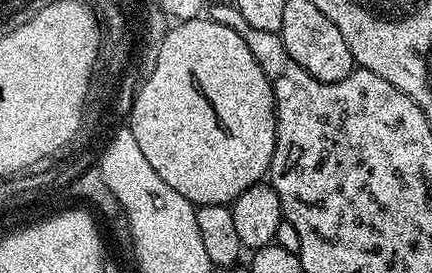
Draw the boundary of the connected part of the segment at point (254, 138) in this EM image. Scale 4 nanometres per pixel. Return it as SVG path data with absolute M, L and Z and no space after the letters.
M210 17L176 22L164 37L155 61L150 64L150 69L151 72L146 72L134 95L129 129L138 136L140 143L138 147L141 153L145 153L145 161L149 161L157 177L161 177L161 181L165 181L169 189L177 189L181 197L188 199L196 208L201 208L205 205L230 205L237 197L241 197L241 193L245 193L245 189L249 189L255 183L264 182L265 176L271 170L271 158L275 148L275 98L270 81L265 77L261 65L257 65L257 57L249 53L249 45L245 45L245 41L241 41L241 37L233 33L233 29L225 29L225 25L217 25L217 21L213 21Z

